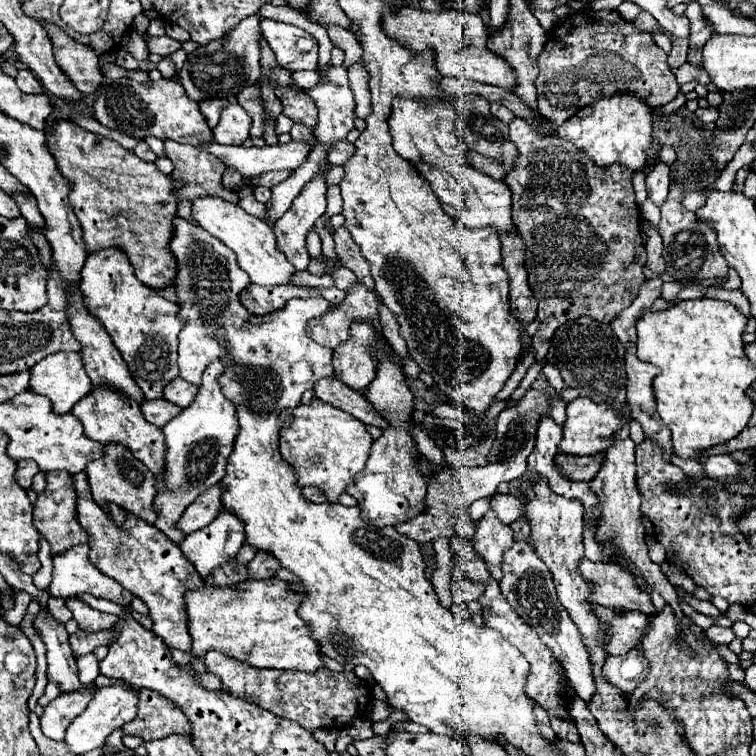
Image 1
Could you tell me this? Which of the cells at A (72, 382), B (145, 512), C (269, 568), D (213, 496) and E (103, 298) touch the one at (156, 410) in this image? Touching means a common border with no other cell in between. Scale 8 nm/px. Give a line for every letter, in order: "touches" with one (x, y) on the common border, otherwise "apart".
A: apart
B: apart
C: apart
D: apart
E: touches (153, 399)

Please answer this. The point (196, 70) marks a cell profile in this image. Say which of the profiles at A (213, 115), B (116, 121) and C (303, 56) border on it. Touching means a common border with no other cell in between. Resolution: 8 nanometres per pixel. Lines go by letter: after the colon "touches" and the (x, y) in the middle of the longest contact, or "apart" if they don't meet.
A: touches (212, 98)
B: touches (186, 93)
C: touches (259, 27)

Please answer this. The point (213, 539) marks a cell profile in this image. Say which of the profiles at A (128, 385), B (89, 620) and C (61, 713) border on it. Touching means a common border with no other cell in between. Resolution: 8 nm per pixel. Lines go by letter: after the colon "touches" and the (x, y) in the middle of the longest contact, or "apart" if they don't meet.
A: apart
B: apart
C: apart

